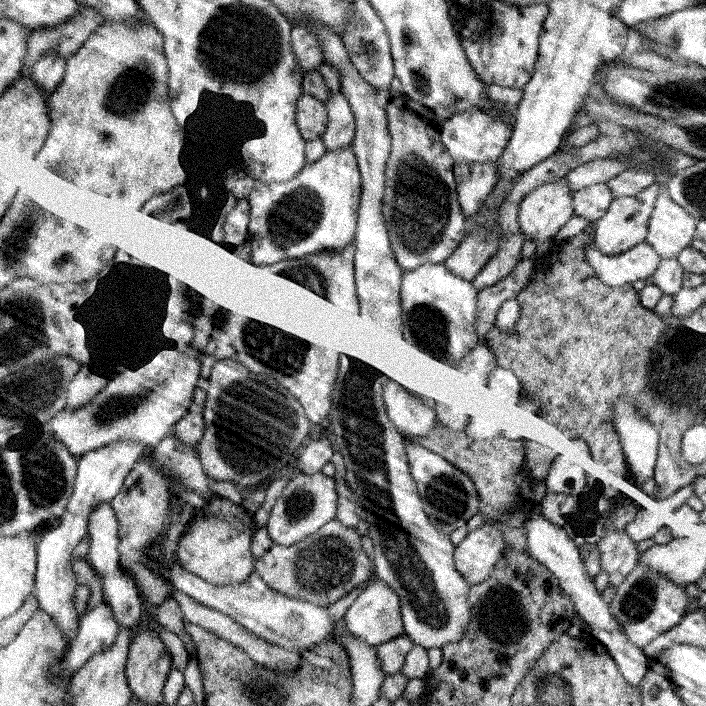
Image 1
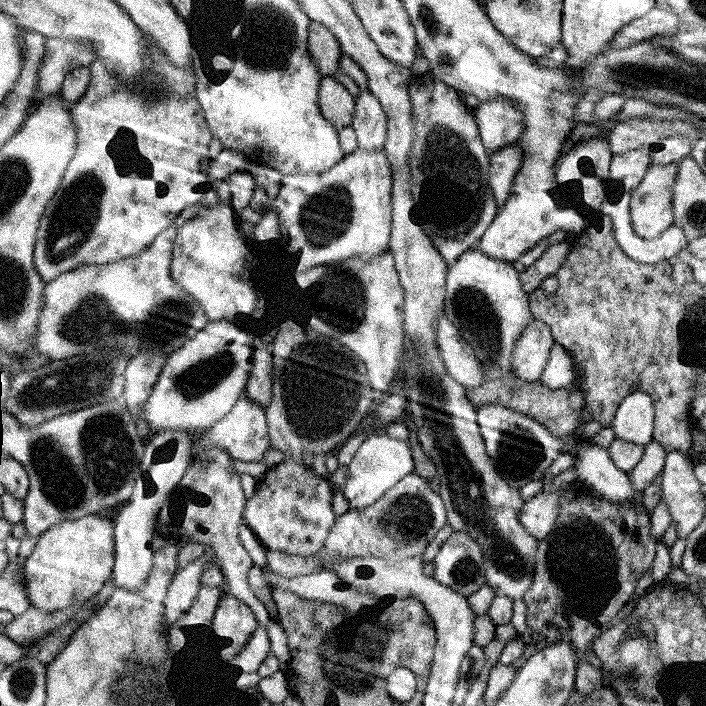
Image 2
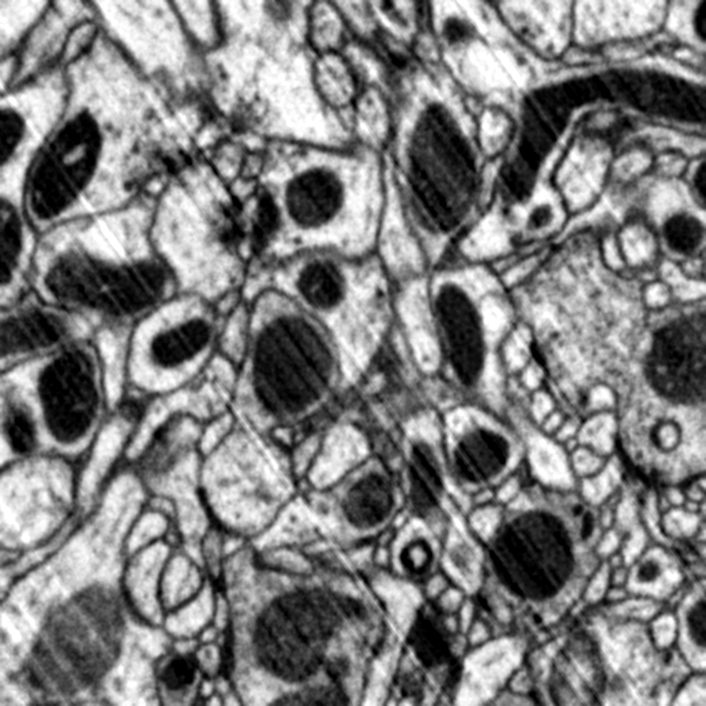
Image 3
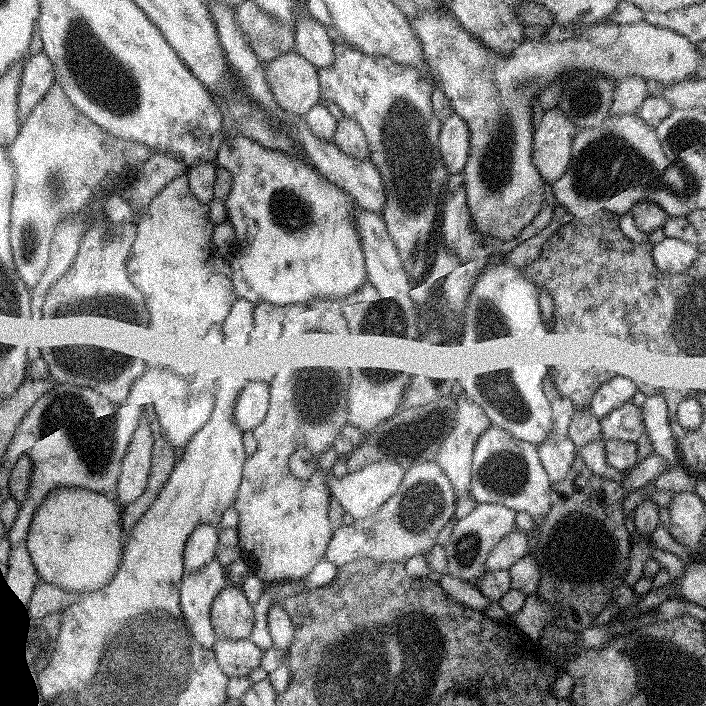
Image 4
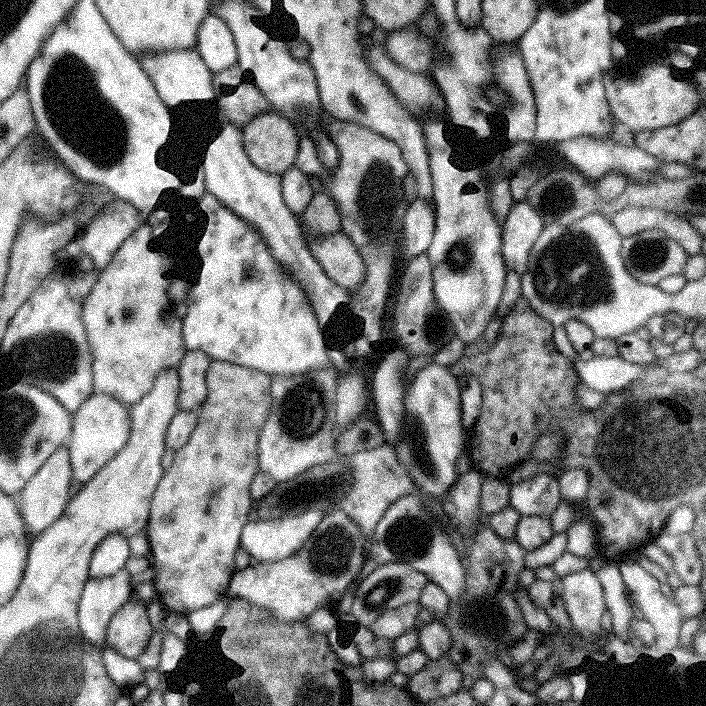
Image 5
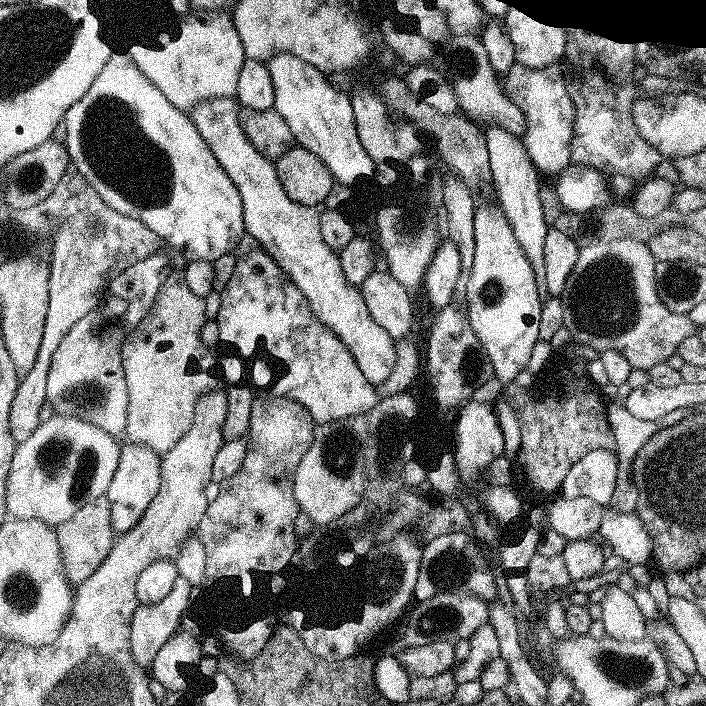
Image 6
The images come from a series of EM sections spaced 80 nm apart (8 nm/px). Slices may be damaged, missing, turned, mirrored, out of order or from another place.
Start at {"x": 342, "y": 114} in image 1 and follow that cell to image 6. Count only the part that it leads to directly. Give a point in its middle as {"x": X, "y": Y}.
{"x": 358, "y": 260}

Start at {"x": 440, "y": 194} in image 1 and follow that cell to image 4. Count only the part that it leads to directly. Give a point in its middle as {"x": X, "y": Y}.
{"x": 393, "y": 103}

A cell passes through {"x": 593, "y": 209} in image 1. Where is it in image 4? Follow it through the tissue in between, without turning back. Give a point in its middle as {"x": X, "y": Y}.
{"x": 631, "y": 94}

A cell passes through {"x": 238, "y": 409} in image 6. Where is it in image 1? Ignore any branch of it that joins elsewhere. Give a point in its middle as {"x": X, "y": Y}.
{"x": 191, "y": 431}

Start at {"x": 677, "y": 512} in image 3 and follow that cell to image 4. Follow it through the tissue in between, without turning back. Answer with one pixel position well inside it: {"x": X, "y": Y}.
{"x": 690, "y": 516}

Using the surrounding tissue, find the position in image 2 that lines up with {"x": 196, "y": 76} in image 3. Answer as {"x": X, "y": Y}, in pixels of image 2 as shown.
{"x": 192, "y": 113}

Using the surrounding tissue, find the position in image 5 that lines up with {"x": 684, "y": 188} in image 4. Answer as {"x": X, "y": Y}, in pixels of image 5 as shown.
{"x": 622, "y": 311}

